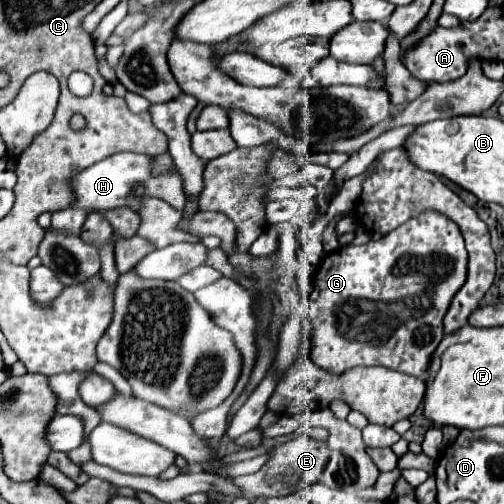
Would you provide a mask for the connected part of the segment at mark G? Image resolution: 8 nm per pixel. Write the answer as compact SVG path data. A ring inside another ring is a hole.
M426 211L420 217L406 221L396 231L390 231L388 235L384 235L378 241L368 241L366 245L346 245L330 255L326 255L316 271L316 277L314 277L314 291L310 295L310 315L308 315L308 321L304 323L304 329L308 329L312 333L312 341L314 341L314 349L310 355L312 361L332 373L342 373L342 371L356 367L356 365L384 365L384 367L396 369L400 373L408 373L408 375L424 379L426 371L428 371L428 361L432 359L432 353L436 351L436 347L440 345L440 341L444 337L442 319L450 307L452 297L458 293L458 289L466 281L466 265L468 265L468 253L466 253L460 229L450 219L446 219L444 215L440 215L436 211Z

